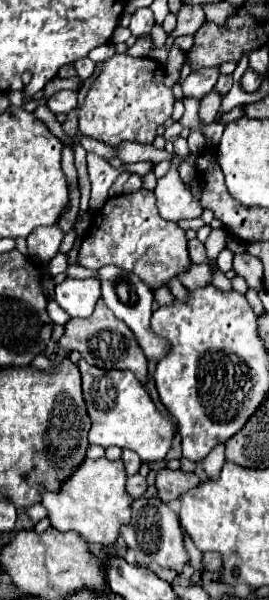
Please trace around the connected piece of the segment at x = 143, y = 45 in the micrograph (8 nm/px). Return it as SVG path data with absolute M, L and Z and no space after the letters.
M152 38L138 39L134 45L128 47L127 53L133 57L146 57L154 49Z

